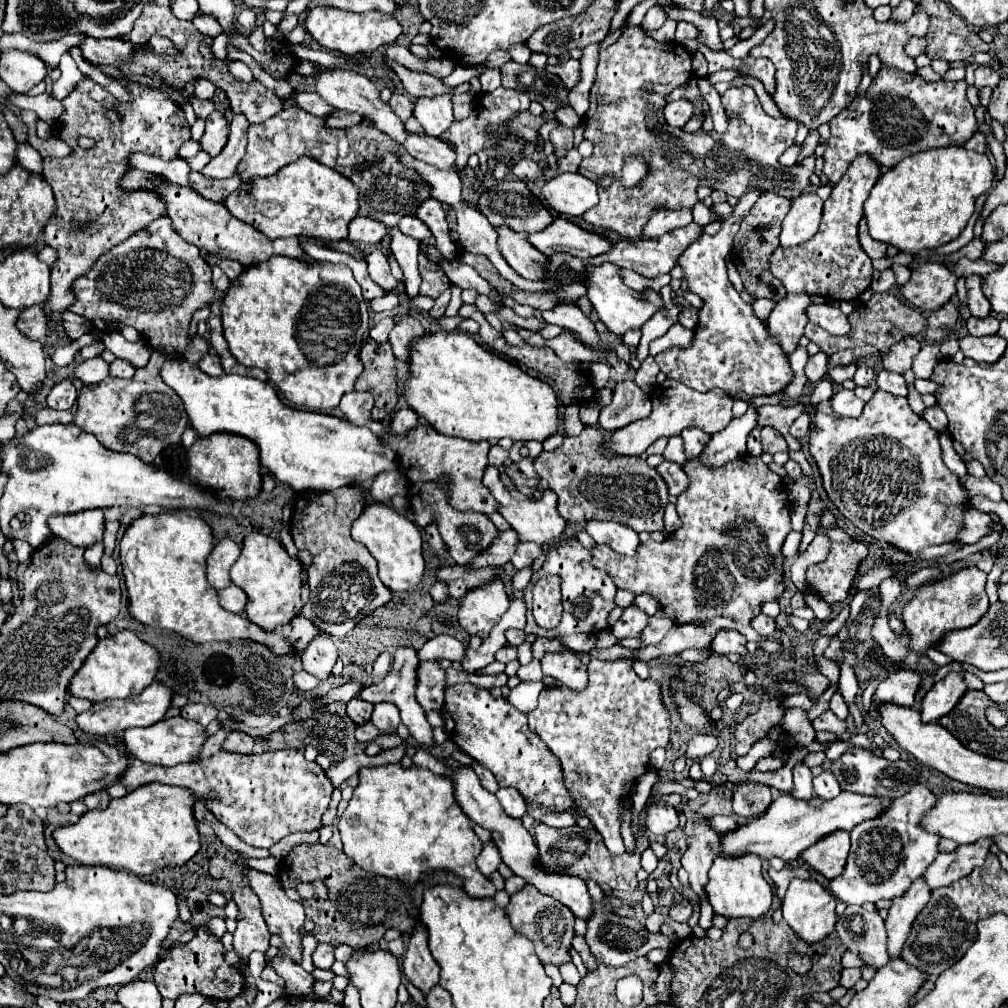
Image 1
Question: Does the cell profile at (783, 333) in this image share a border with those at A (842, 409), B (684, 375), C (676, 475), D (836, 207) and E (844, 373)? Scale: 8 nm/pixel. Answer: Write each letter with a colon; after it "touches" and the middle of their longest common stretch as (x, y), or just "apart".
A: apart
B: touches (777, 338)
C: apart
D: touches (800, 293)
E: apart

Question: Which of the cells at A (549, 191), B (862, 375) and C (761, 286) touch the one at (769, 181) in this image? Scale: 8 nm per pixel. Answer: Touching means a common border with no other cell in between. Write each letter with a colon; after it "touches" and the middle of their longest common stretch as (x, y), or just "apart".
A: touches (596, 204)
B: apart
C: touches (778, 194)

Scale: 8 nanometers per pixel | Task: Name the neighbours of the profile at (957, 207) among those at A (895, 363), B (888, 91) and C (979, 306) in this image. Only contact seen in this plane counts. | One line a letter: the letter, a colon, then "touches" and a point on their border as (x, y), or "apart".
A: apart
B: touches (923, 151)
C: apart

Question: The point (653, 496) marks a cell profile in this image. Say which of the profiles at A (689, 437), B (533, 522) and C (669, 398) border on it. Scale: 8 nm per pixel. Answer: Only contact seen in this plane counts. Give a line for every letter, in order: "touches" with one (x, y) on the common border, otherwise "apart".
A: apart
B: touches (555, 505)
C: touches (615, 456)

